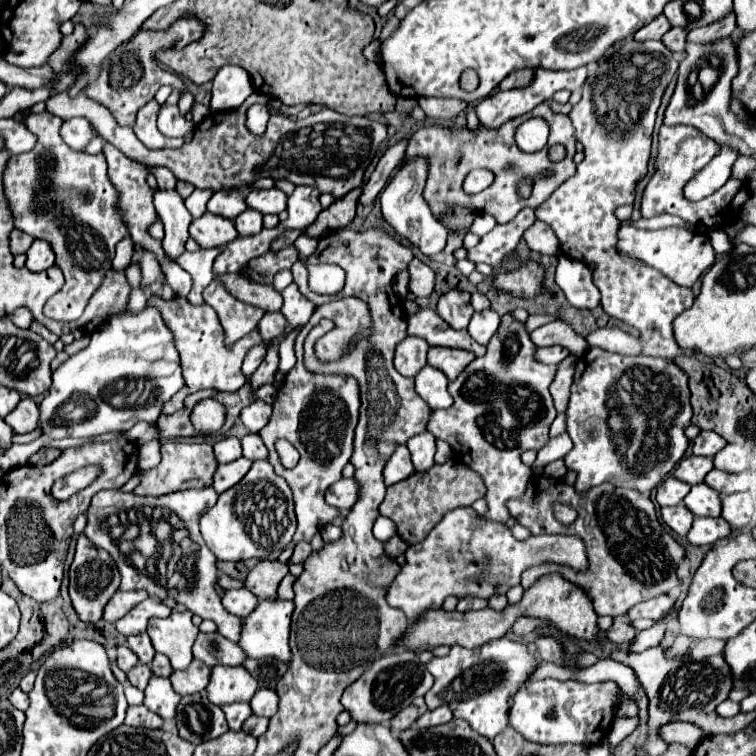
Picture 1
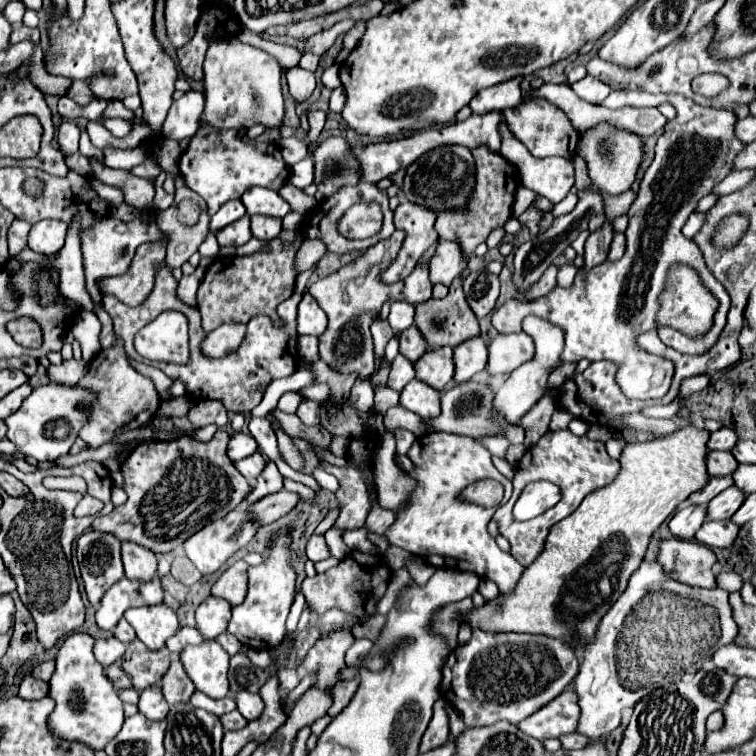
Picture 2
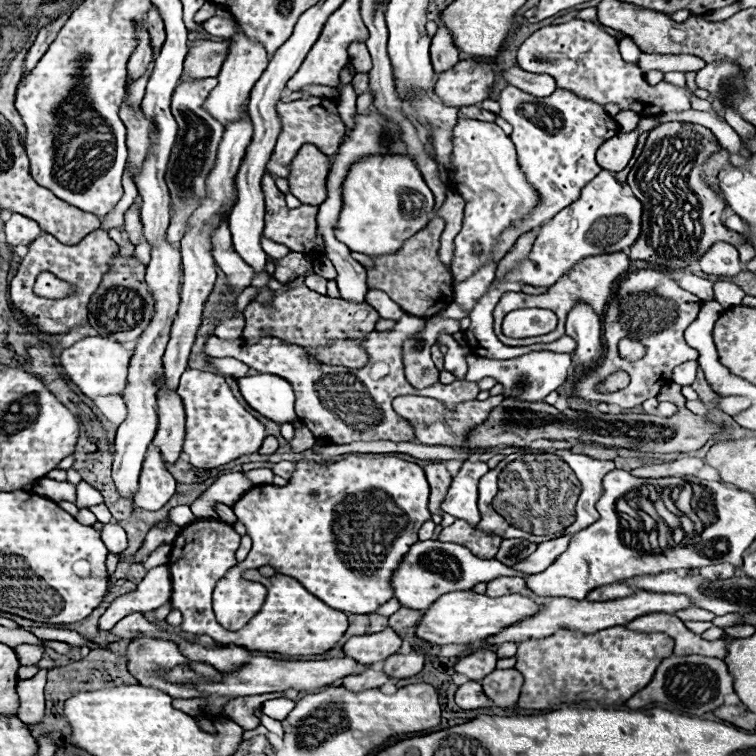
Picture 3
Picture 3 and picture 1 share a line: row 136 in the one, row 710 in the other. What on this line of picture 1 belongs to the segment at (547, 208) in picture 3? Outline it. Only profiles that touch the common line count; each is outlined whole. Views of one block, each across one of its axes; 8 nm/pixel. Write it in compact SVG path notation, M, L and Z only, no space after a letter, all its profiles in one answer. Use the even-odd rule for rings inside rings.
M552 678L536 682L536 686L520 688L510 710L510 726L526 740L536 744L586 744L602 742L612 726L612 702L616 702L618 686L614 682L558 682Z

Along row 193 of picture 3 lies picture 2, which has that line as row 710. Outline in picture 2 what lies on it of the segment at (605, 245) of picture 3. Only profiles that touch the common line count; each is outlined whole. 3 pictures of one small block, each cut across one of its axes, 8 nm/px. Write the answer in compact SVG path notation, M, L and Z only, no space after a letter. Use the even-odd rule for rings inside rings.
M642 562L642 566L632 574L628 588L624 594L612 604L606 616L600 620L594 642L584 646L584 660L580 664L580 672L572 684L578 694L580 704L580 722L578 732L588 738L608 736L622 718L624 708L634 708L634 704L646 696L646 688L660 682L662 678L670 678L682 674L688 666L710 658L712 646L720 648L734 640L738 628L730 612L728 592L722 588L692 588L662 574L658 562Z

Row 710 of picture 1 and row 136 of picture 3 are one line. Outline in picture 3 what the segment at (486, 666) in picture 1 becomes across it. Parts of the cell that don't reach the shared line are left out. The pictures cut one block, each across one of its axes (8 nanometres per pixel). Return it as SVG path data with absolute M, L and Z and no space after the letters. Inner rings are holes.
M470 118L458 120L452 132L452 144L452 162L456 166L452 188L466 200L462 230L454 238L454 258L450 264L454 284L458 284L472 276L474 270L486 262L498 234L512 222L518 222L522 216L526 216L538 204L538 196L526 182L526 176L518 166L516 150L510 136L506 136L502 128L494 122ZM476 242L480 242L482 246L482 252L478 254L472 252L472 246Z

